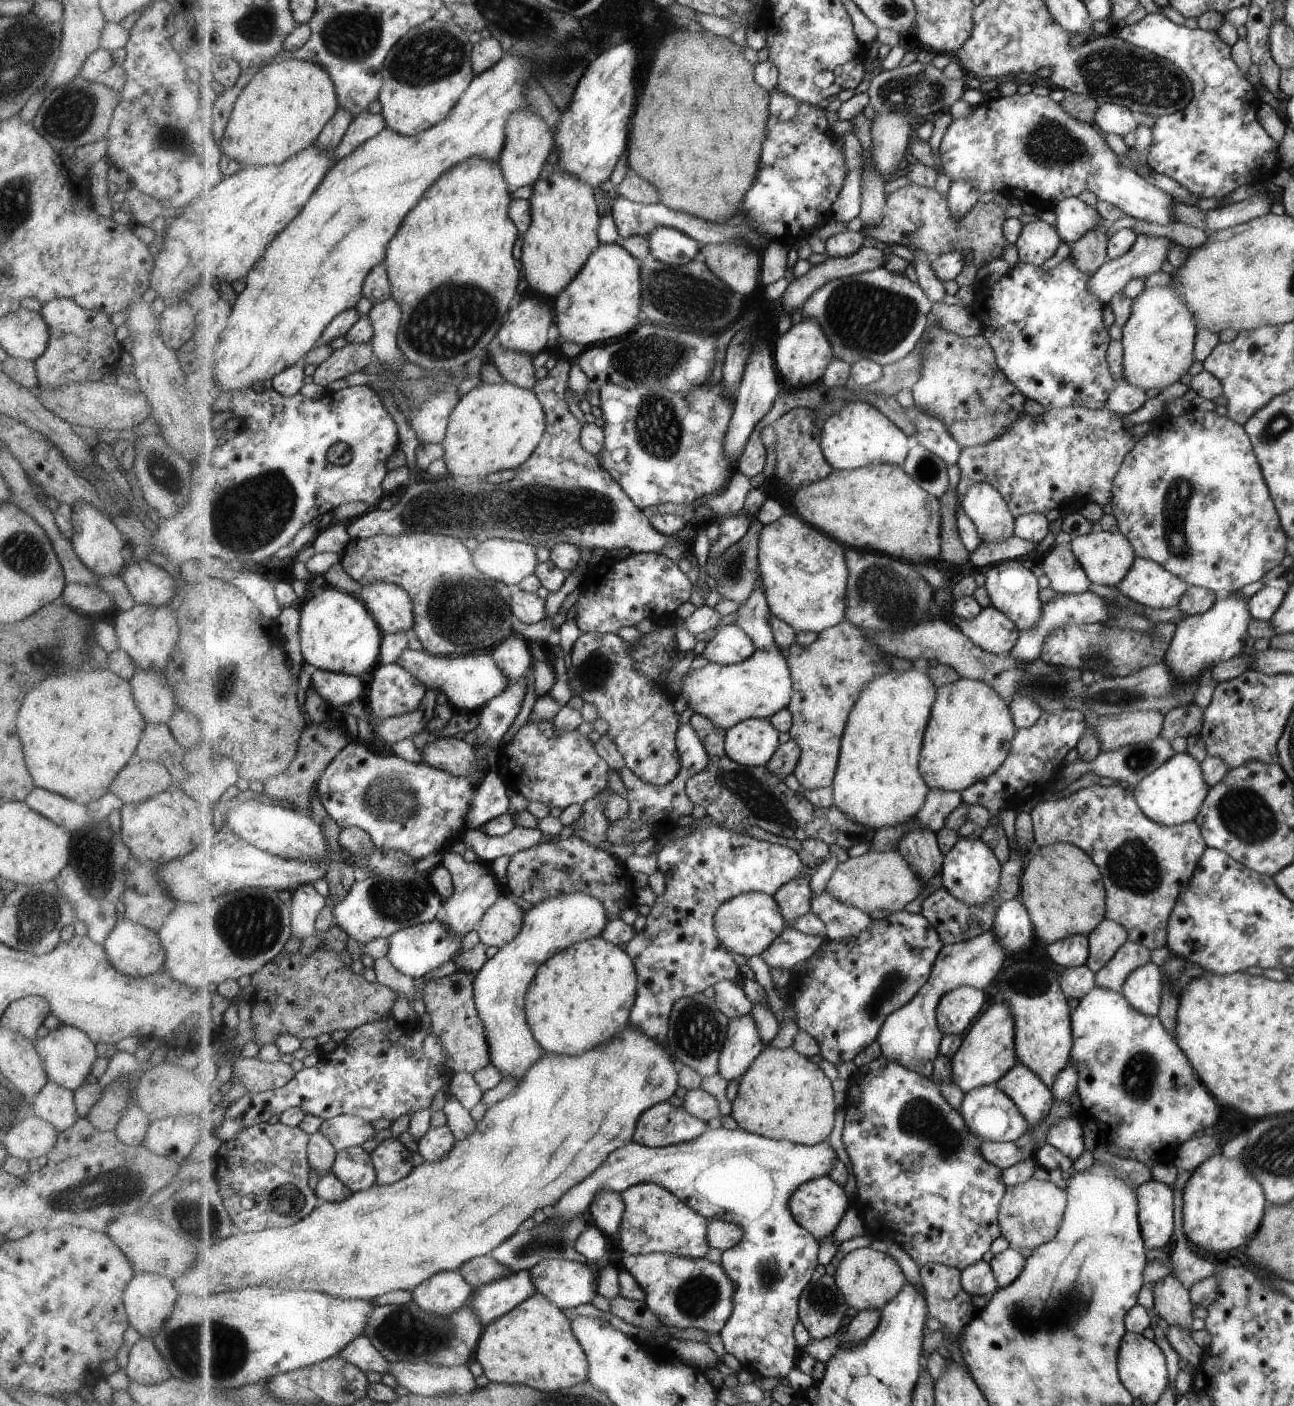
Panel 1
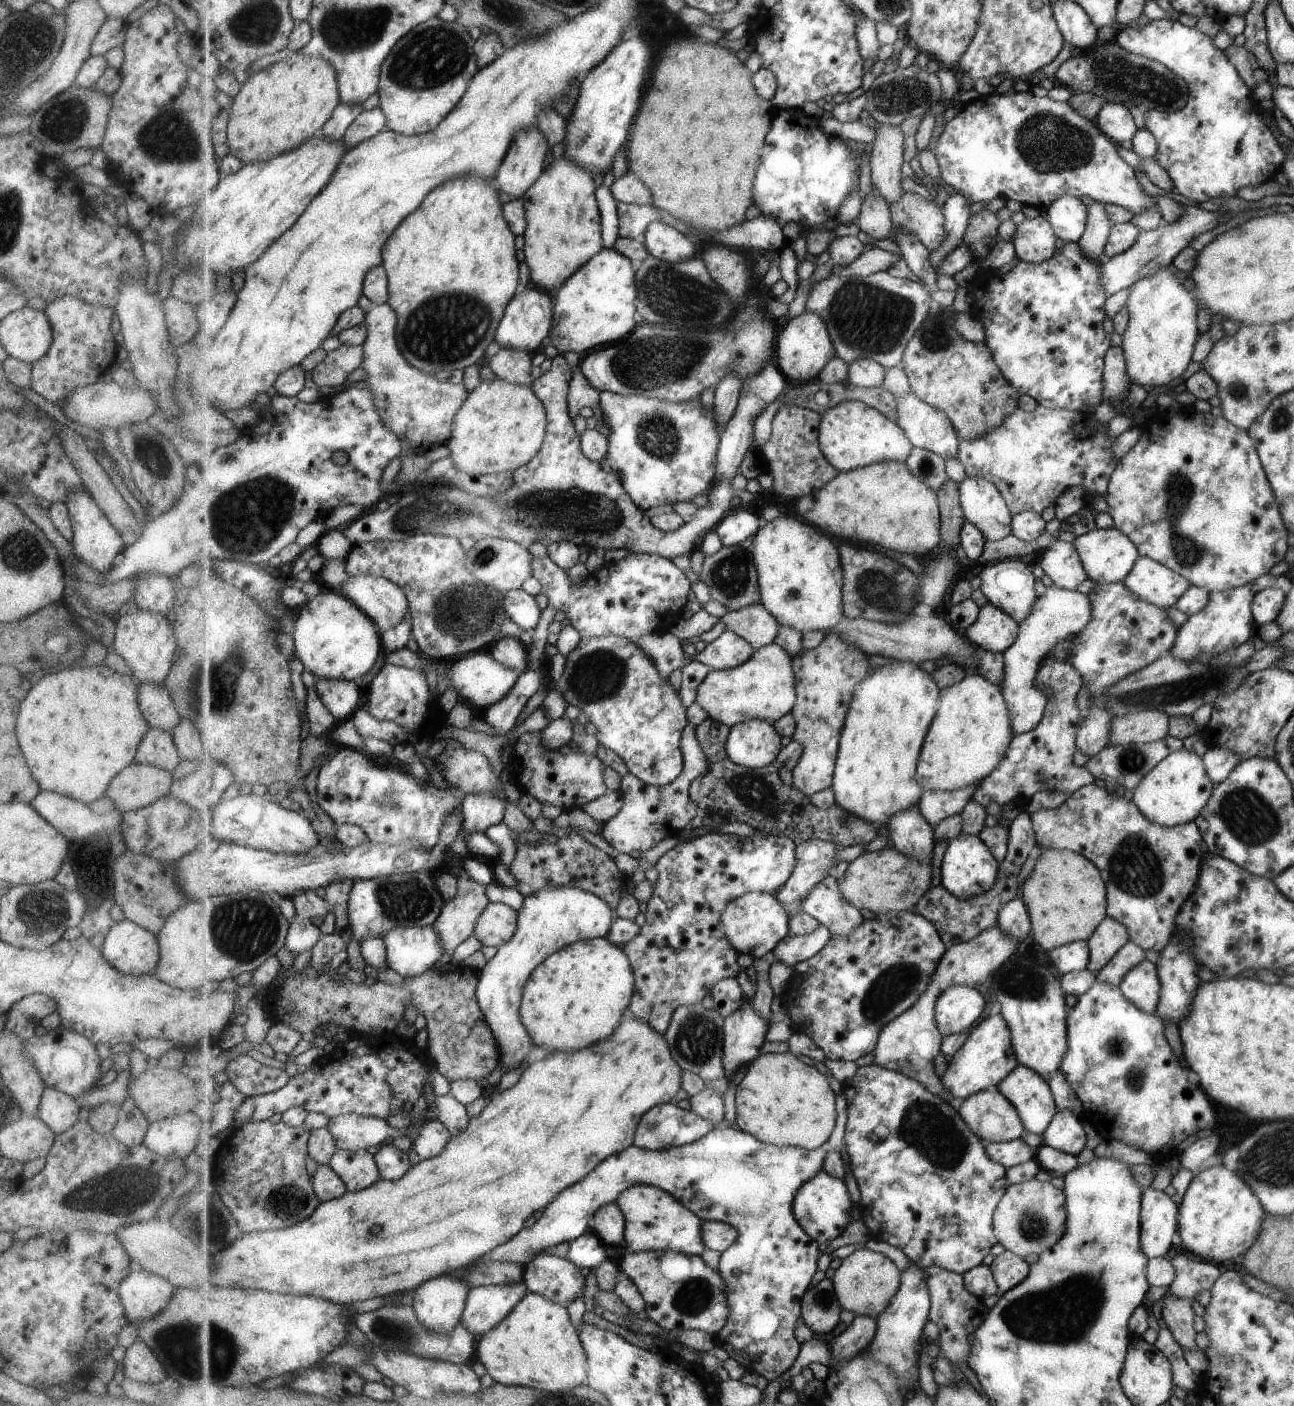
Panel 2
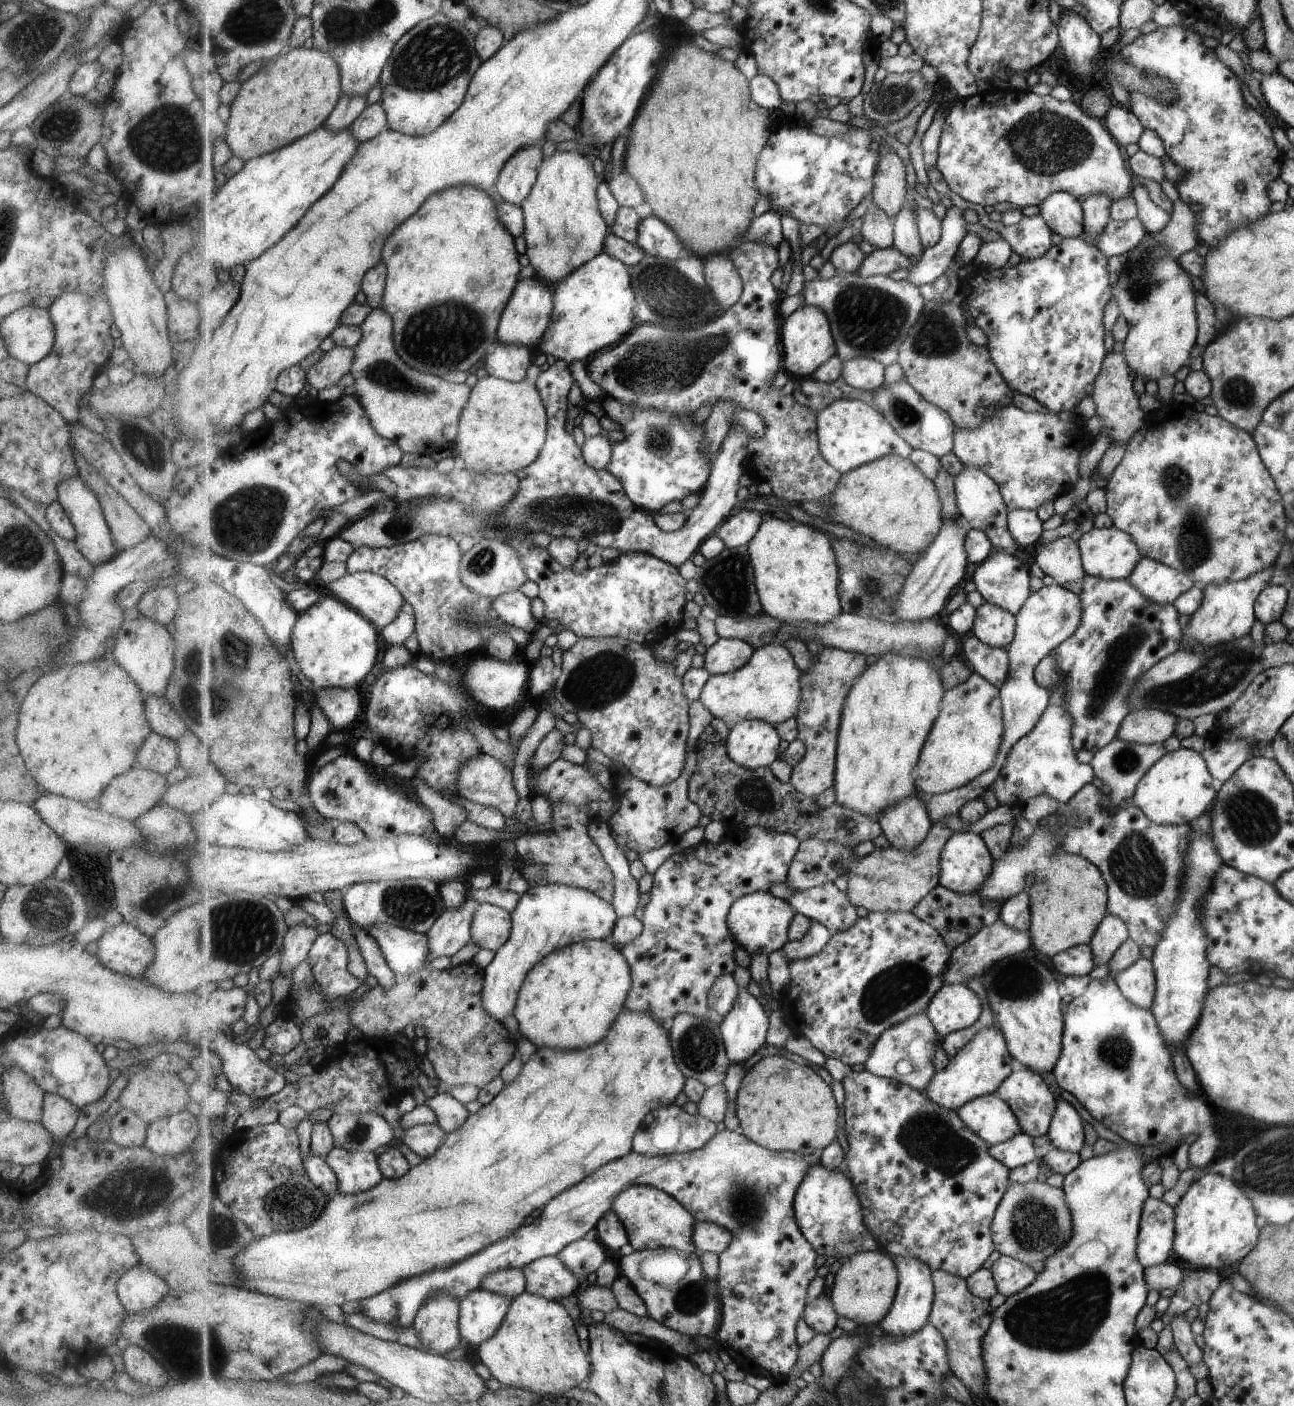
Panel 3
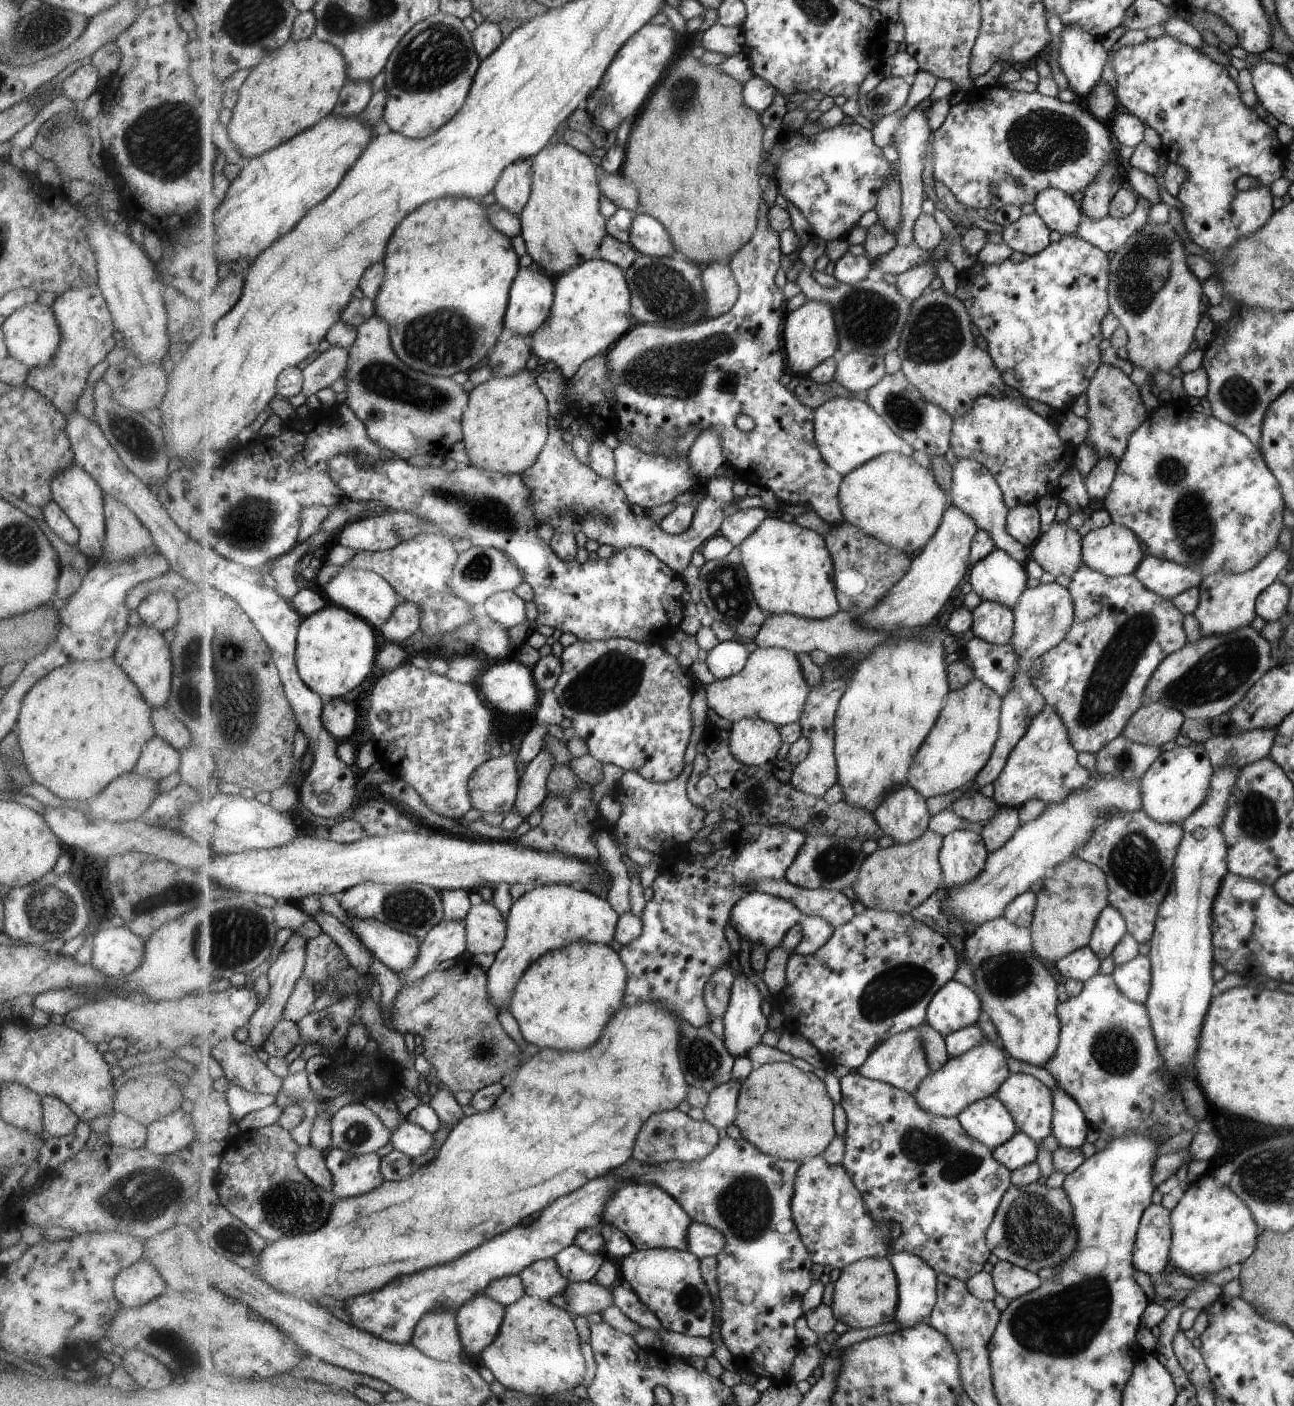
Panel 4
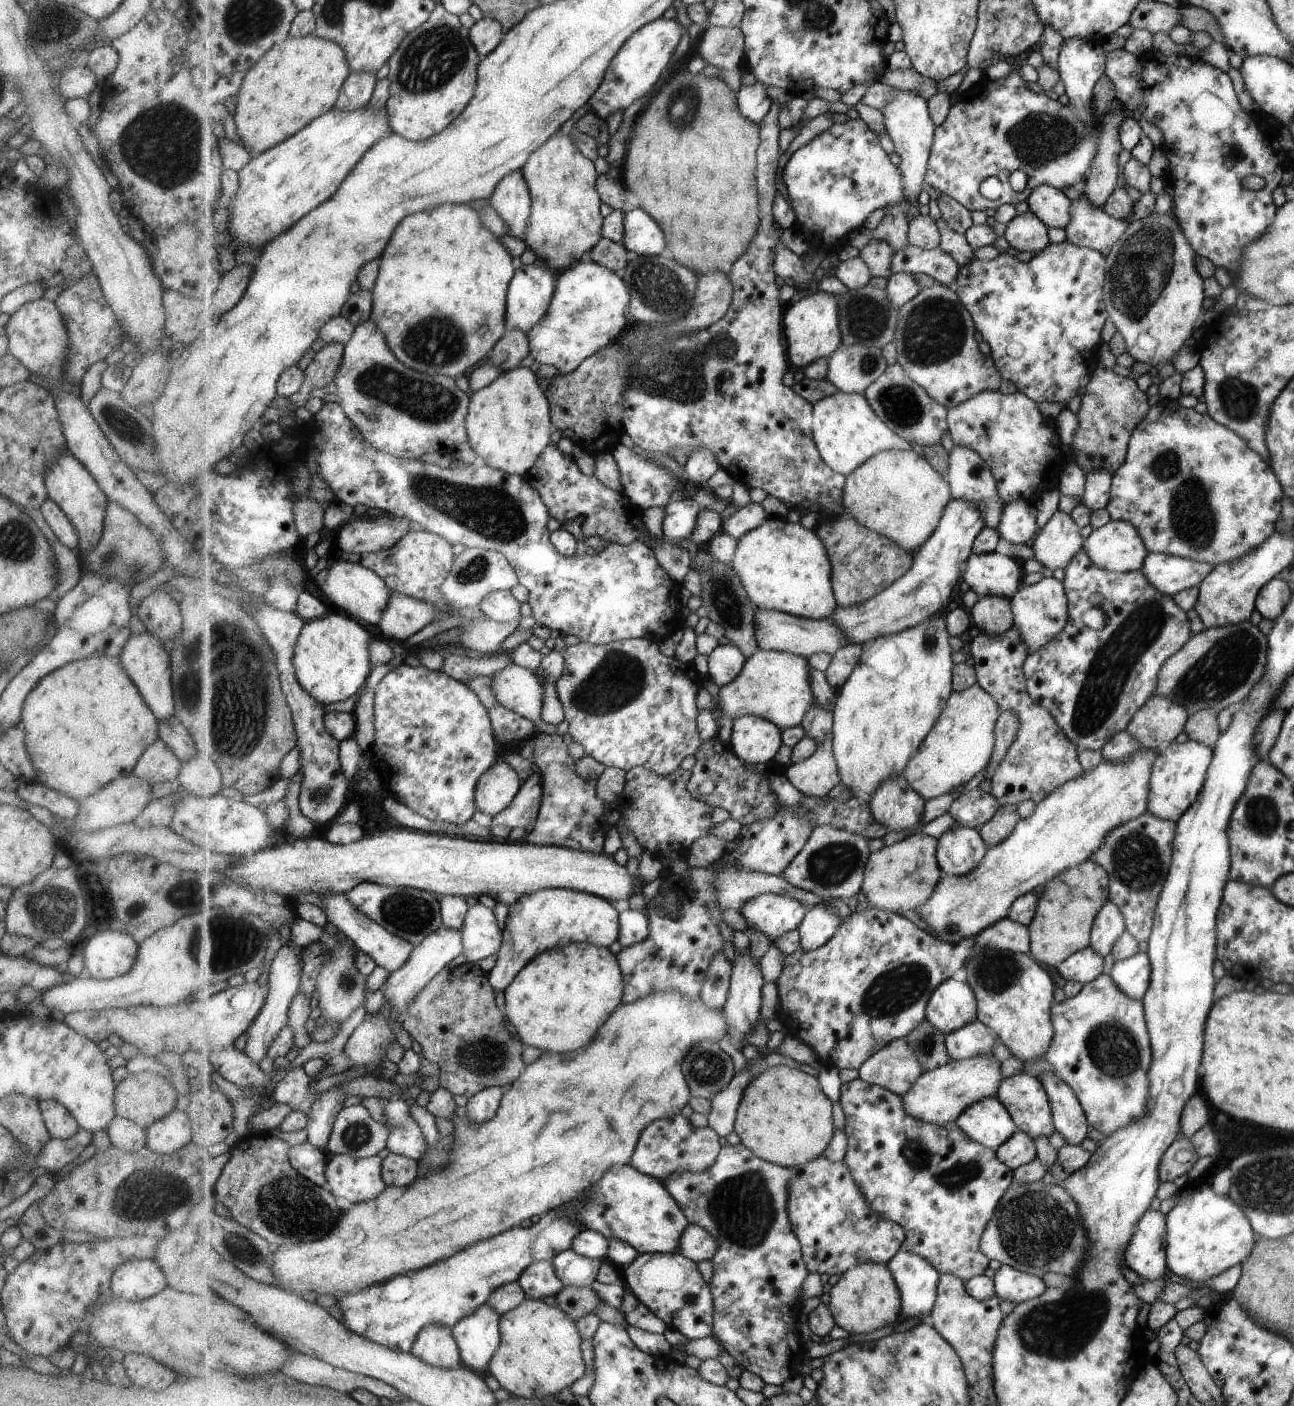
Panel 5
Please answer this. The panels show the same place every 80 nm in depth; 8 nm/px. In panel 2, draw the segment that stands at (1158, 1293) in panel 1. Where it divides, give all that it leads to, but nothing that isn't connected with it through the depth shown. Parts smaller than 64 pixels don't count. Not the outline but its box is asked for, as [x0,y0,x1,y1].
[1160,1290,1197,1350]

